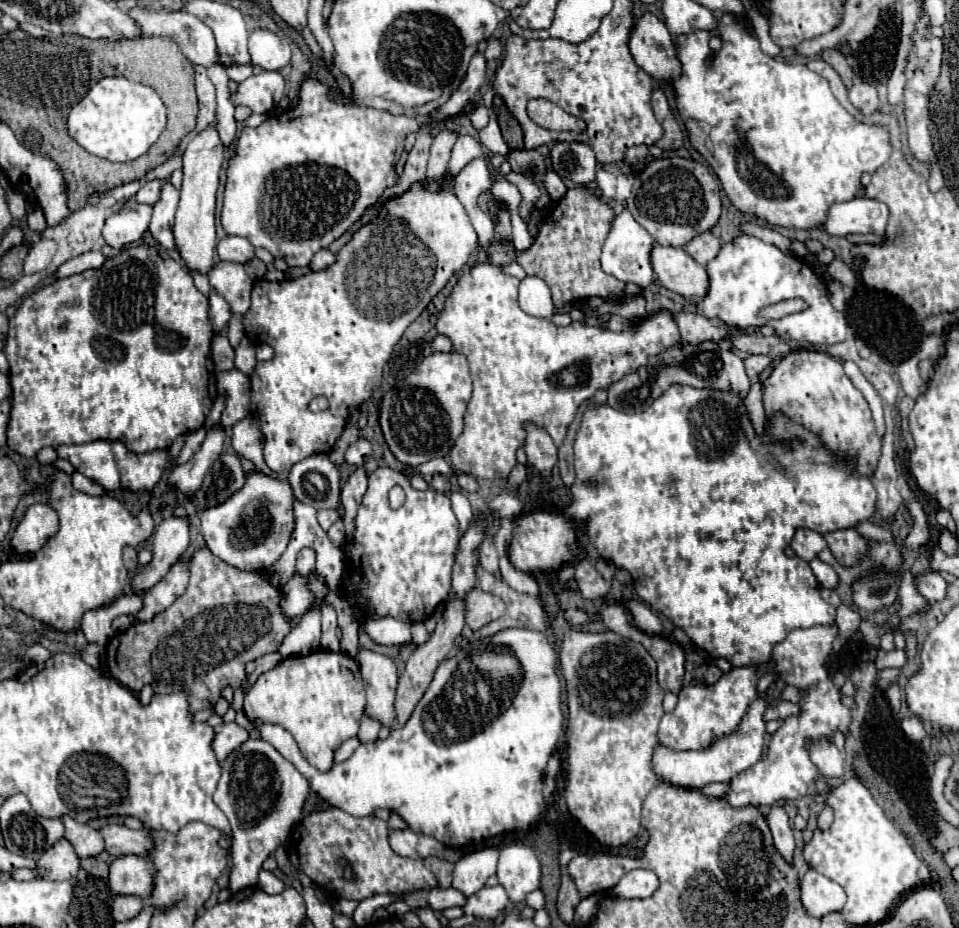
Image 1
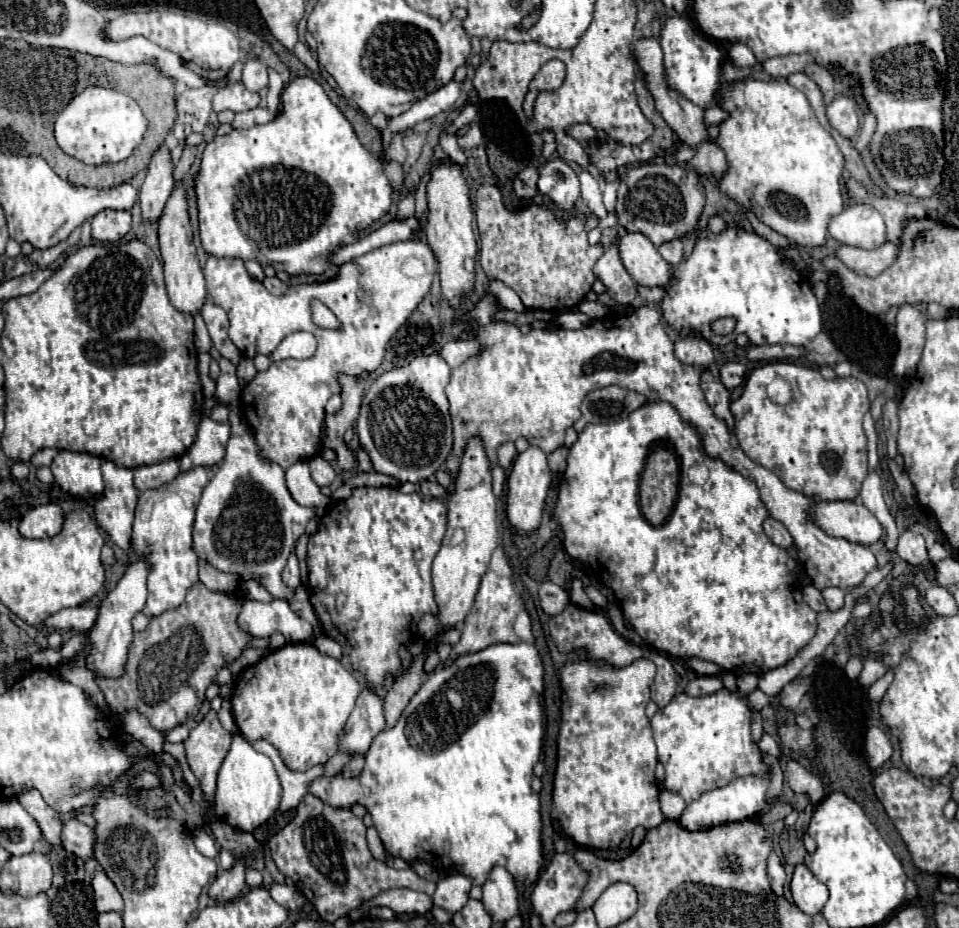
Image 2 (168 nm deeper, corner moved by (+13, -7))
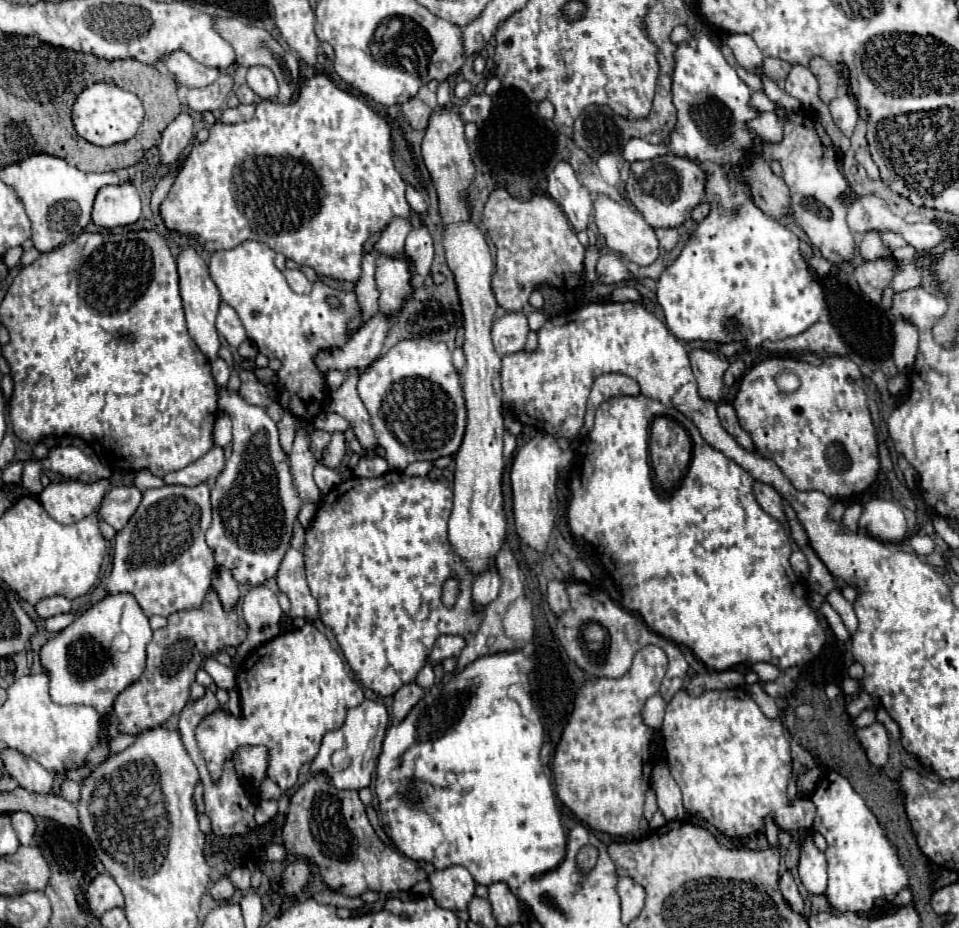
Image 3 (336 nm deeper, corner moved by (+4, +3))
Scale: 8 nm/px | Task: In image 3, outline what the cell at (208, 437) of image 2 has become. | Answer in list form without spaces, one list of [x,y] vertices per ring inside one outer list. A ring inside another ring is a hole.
[[[213,445],[203,457],[189,463],[181,471],[167,473],[163,479],[167,485],[199,485],[203,481],[211,483],[223,471],[223,465],[225,465],[223,449],[219,445]]]

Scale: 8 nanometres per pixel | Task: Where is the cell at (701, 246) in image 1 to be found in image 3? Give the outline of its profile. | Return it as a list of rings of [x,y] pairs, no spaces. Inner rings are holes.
[[[655,229],[655,233],[657,233],[657,239],[659,239],[661,247],[663,247],[665,251],[673,251],[673,247],[675,247],[677,241],[679,241],[677,229]]]

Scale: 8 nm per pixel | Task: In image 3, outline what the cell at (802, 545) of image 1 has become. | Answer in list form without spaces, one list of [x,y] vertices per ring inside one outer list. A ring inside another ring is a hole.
[[[757,481],[755,483],[755,497],[757,497],[761,509],[767,511],[767,515],[777,519],[779,523],[787,523],[787,515],[783,515],[783,499],[771,485]]]

